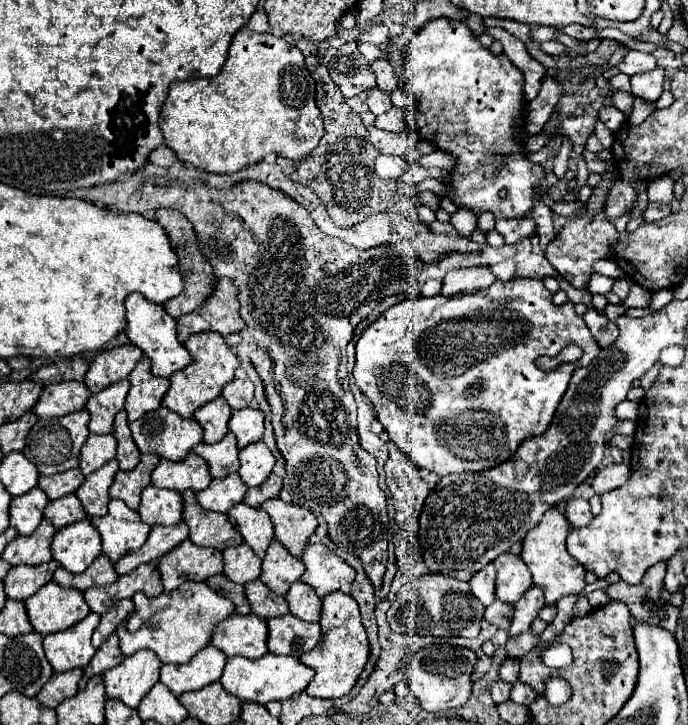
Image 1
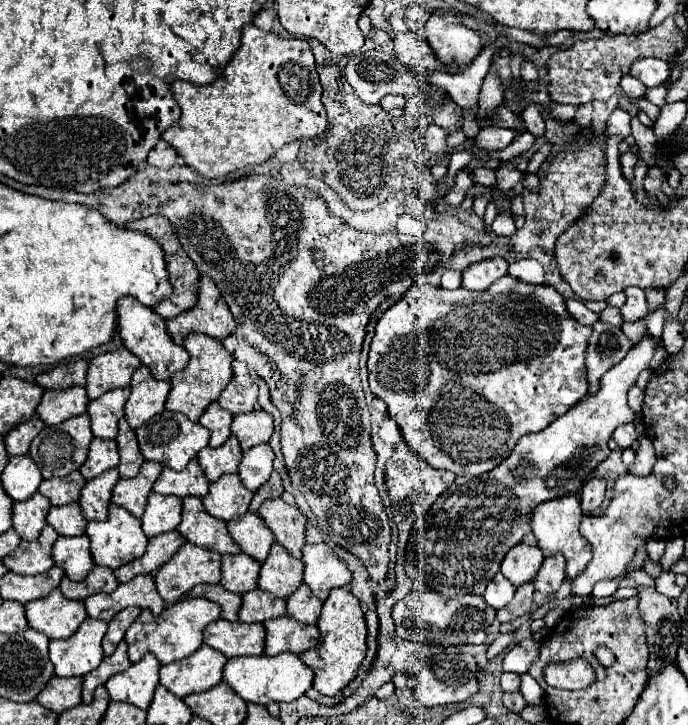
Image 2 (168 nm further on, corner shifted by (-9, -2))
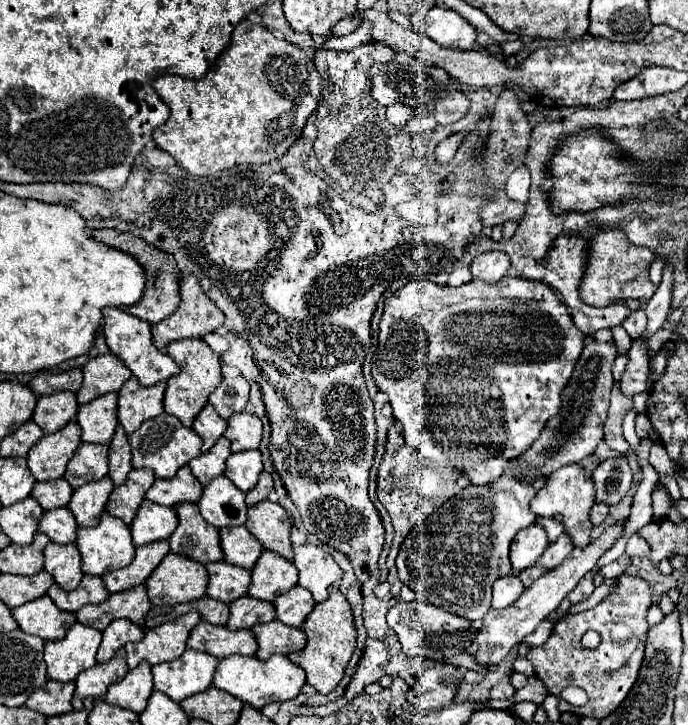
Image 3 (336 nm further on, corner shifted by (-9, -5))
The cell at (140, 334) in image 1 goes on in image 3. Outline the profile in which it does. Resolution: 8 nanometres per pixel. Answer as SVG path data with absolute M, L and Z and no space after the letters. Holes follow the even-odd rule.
M104 308L102 316L104 316L102 330L104 330L104 338L110 352L118 356L126 368L130 368L130 372L138 378L140 386L154 386L156 382L166 382L168 378L180 372L178 364L152 344L152 334L150 334L152 326L148 322L124 312L122 308Z

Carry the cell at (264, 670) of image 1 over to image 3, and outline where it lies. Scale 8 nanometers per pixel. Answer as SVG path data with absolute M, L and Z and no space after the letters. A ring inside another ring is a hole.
M272 654L266 662L254 658L254 656L228 656L218 662L216 674L214 674L214 686L232 694L234 698L242 700L244 704L250 704L254 708L262 708L268 702L284 702L292 700L300 694L302 686L306 684L306 674L300 666L288 662L288 656Z

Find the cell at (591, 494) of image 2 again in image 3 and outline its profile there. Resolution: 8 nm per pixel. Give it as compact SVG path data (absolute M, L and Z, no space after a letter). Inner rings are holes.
M624 456L604 460L592 472L592 476L594 476L594 484L596 484L596 502L598 504L614 506L630 492L632 470Z

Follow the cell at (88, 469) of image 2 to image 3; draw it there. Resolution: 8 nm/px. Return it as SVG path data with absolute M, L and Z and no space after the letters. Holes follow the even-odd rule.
M80 444L72 460L68 462L64 480L72 488L84 486L86 482L100 480L108 474L108 446L102 444Z

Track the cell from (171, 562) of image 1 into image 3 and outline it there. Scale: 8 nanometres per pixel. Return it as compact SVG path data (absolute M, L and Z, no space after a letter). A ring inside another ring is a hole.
M170 552L154 568L154 574L146 578L144 586L152 606L174 606L204 596L206 582L208 574L204 564Z

